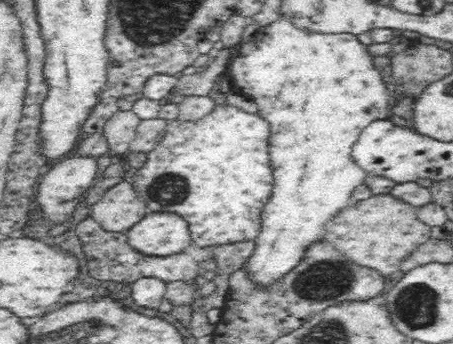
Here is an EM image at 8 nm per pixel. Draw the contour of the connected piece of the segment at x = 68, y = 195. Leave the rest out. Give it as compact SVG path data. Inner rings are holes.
M76 155L61 160L59 164L53 165L44 176L40 177L36 186L36 196L39 208L44 211L44 216L52 223L64 222L64 218L70 216L72 206L76 200L82 197L90 184L96 184L98 177L99 162L96 156Z

